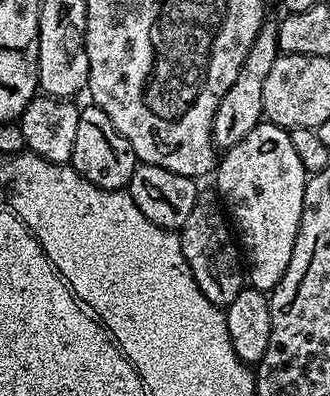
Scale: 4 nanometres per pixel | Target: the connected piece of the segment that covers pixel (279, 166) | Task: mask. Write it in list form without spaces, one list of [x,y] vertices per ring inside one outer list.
[[[269,122],[256,125],[252,134],[248,134],[248,138],[236,142],[236,146],[221,153],[216,164],[217,176],[216,192],[236,229],[236,236],[244,253],[244,272],[248,277],[249,287],[269,294],[274,291],[280,278],[284,278],[288,262],[292,262],[292,246],[296,246],[296,234],[300,230],[304,186],[308,179],[307,170],[296,155],[296,149],[292,147],[289,131]]]

